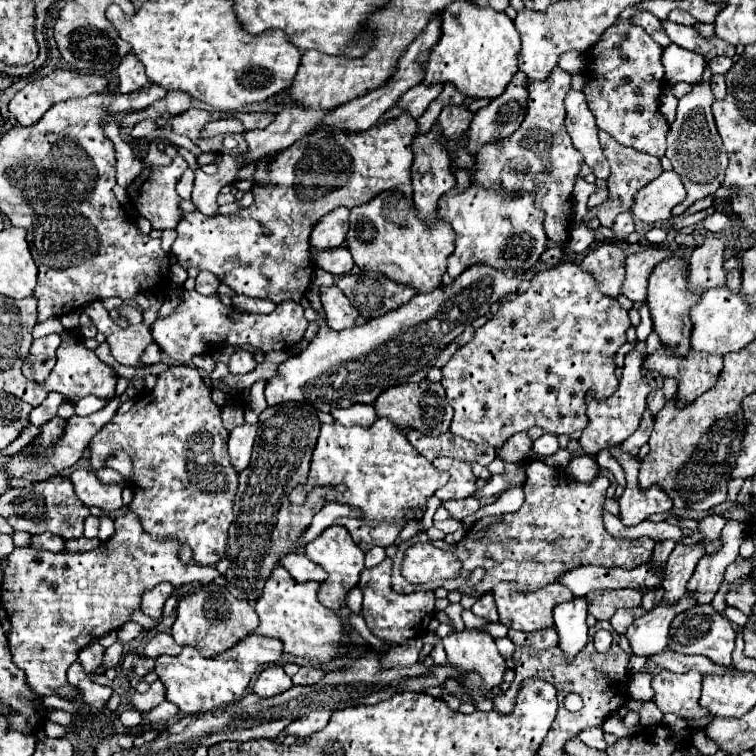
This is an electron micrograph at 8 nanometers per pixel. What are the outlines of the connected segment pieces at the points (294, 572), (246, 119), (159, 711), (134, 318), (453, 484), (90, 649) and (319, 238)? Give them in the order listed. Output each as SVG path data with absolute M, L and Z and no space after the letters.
M292 552L290 556L284 556L280 564L290 572L290 576L298 582L324 582L326 572L320 568L320 564L314 564L304 552Z
M250 112L250 114L240 114L240 120L246 130L256 130L256 128L266 128L274 120L274 112Z
M164 700L164 702L158 704L156 708L152 708L152 710L148 710L148 712L142 712L142 718L144 718L146 722L170 722L170 720L174 720L174 718L178 716L178 712L180 712L180 710L178 710L176 704Z
M124 304L124 306L120 306L118 310L120 310L120 318L126 320L128 324L138 324L138 322L142 322L142 312L138 310L138 306L134 306L134 304Z
M446 458L446 470L450 472L450 480L436 492L440 500L468 498L476 492L476 476L472 472L472 464L466 464L464 460Z
M92 642L90 646L86 646L86 648L80 652L80 656L78 656L82 668L84 668L86 672L94 672L96 668L100 668L100 664L102 664L102 660L104 660L104 650L106 650L106 648L104 648L102 644L98 644L98 642Z
M336 208L334 212L322 216L322 220L314 226L310 234L310 246L318 250L342 246L346 242L346 232L350 228L348 212L348 208Z

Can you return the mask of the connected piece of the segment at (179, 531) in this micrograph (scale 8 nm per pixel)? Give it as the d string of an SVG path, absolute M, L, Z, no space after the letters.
M170 366L166 372L158 374L156 386L140 396L144 404L134 404L128 414L114 416L114 420L94 436L90 442L90 468L106 468L106 460L114 452L128 452L132 458L130 482L134 488L130 510L140 516L146 532L156 538L174 536L194 550L194 560L200 566L214 566L226 556L228 528L234 520L234 492L238 490L238 472L234 472L228 458L228 430L222 426L220 410L212 402L210 390L202 382L198 370L192 366Z

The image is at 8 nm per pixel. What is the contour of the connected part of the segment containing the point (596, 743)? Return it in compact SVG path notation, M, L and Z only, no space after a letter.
M598 726L598 728L586 728L586 730L582 730L582 732L578 734L578 738L580 738L586 746L590 746L590 748L604 750L604 748L606 748L606 742L604 742L602 734L604 734L604 730Z

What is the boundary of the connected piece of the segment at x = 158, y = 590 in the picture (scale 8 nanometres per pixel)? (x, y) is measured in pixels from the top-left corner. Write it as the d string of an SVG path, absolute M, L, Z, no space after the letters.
M158 584L156 588L142 596L141 609L151 618L162 618L162 606L166 598L174 592L172 584Z

